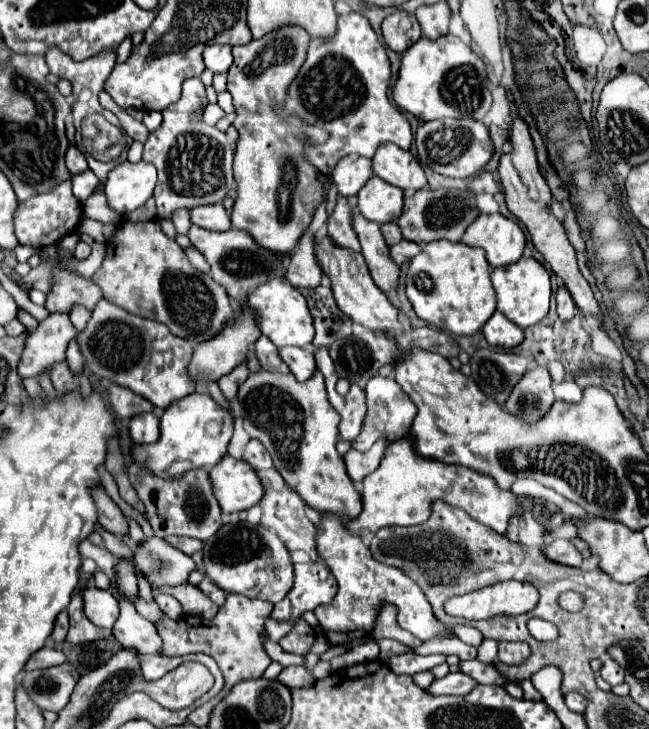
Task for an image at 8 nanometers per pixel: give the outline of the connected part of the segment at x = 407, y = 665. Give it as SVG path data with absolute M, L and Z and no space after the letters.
M414 652L408 654L400 654L400 656L392 656L390 660L386 660L386 664L398 672L398 674L416 674L422 670L432 670L434 666L442 664L446 658L442 654L434 654L434 656L420 656Z

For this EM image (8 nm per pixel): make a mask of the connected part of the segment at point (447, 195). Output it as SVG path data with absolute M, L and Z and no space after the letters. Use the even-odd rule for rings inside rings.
M456 188L418 190L412 198L404 200L404 212L402 212L400 222L398 222L402 232L400 232L396 222L382 224L380 230L386 238L386 242L390 244L390 254L394 258L394 262L404 264L422 252L420 244L428 244L432 240L458 242L462 238L462 234L466 232L466 228L476 220L476 216L480 216L480 210L476 206L476 194L468 188L464 188L464 190L456 190ZM402 234L406 240L402 240ZM416 242L420 242L420 244L416 244ZM392 244L396 244L396 246L392 246Z

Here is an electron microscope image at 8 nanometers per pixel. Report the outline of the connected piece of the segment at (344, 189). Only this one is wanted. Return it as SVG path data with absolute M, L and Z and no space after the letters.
M356 154L344 156L332 172L332 180L342 196L356 196L370 176L372 176L372 162Z

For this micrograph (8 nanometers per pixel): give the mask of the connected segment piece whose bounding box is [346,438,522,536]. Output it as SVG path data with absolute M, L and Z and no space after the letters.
M408 438L388 448L382 464L376 472L368 474L362 482L362 512L346 522L346 528L360 536L364 530L376 532L384 526L416 526L428 520L432 500L444 500L450 506L462 508L476 522L504 534L510 516L522 514L522 502L518 506L516 496L510 490L496 488L490 476L478 474L466 466L442 464L438 460L426 460L418 456Z

